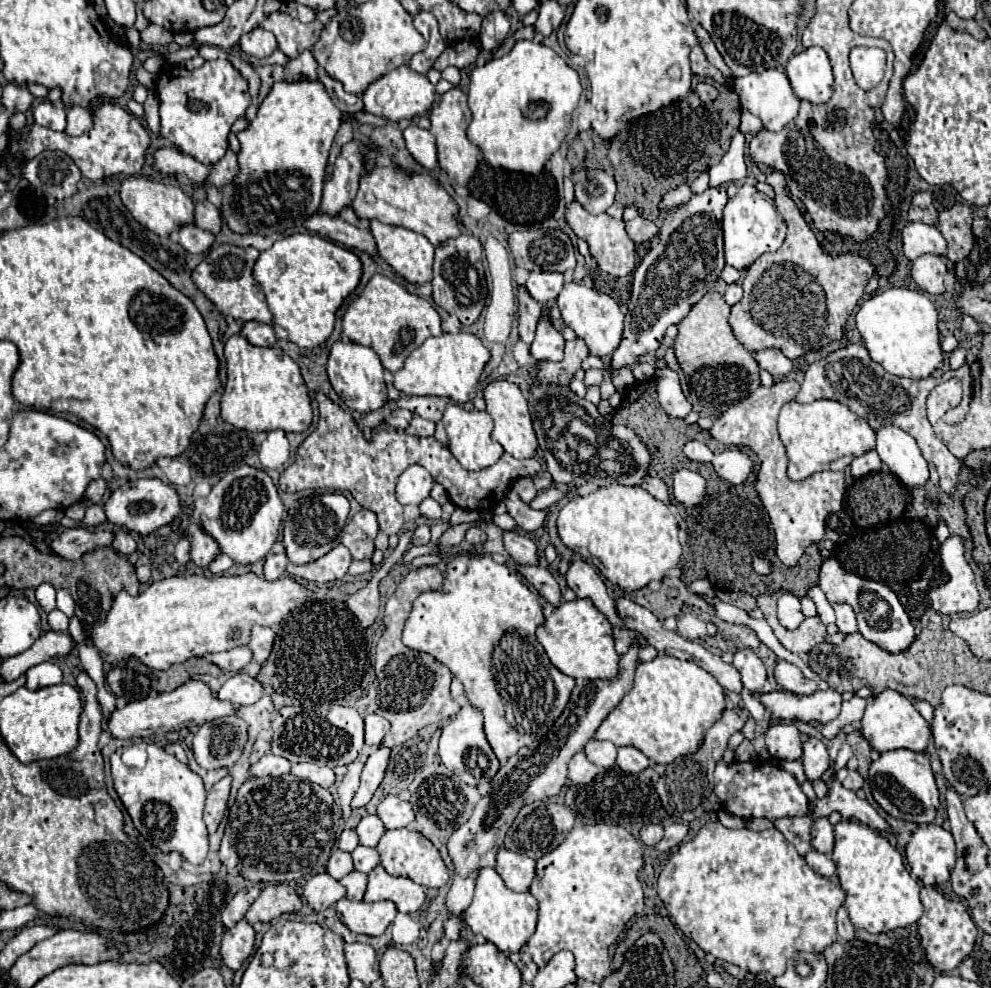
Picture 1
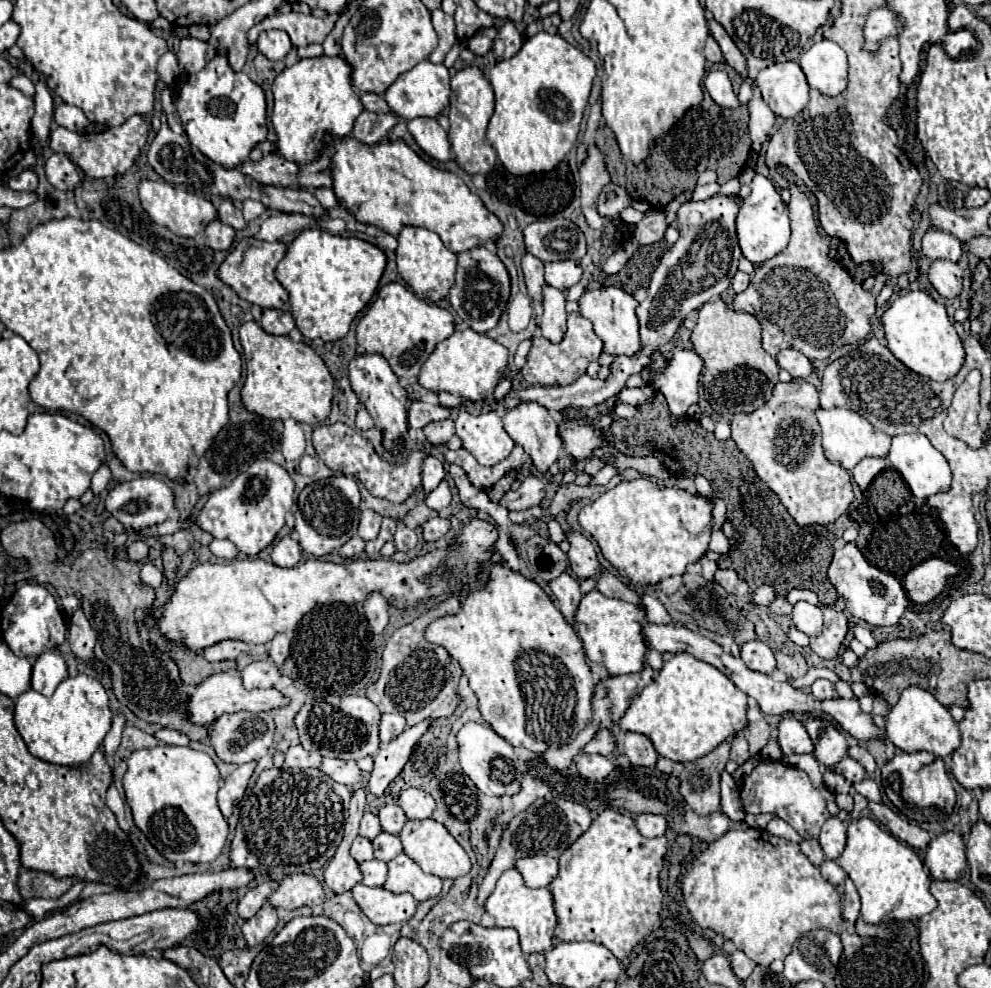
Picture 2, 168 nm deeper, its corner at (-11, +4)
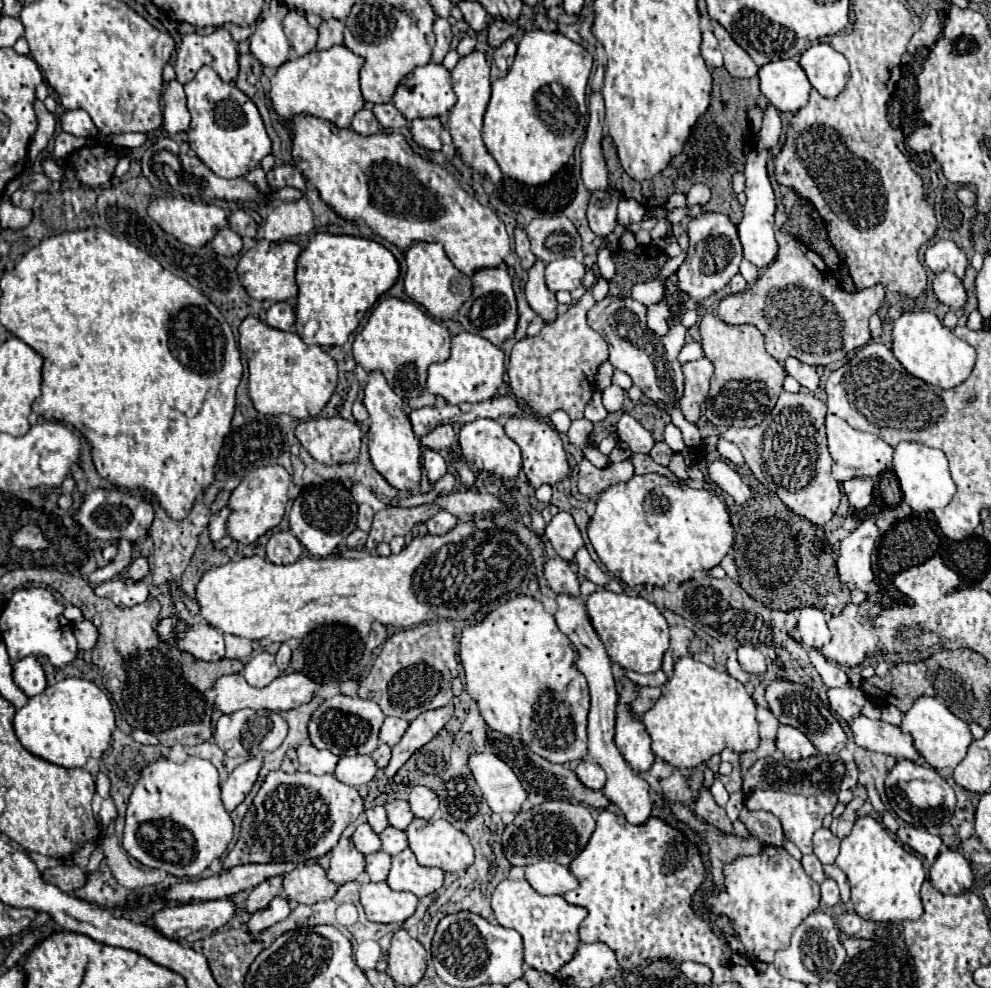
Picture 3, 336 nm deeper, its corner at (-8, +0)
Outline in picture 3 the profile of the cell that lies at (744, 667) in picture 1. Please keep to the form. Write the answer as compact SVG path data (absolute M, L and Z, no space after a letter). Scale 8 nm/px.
M750 646L738 648L738 662L744 672L758 672L758 674L766 672L766 658L758 648Z

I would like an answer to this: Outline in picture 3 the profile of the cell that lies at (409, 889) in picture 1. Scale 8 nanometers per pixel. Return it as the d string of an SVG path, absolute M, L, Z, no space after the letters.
M404 850L392 858L392 868L386 882L396 892L406 890L418 898L424 898L442 888L444 872L440 868L422 868L416 862L416 856L410 850Z

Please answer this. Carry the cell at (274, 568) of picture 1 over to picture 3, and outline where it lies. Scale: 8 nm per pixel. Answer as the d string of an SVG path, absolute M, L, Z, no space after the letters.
M276 532L266 544L266 554L272 564L294 564L302 556L302 544L292 532Z

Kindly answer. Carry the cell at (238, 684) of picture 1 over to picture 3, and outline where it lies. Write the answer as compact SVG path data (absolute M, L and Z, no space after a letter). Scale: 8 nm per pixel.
M262 652L258 656L254 656L246 668L242 670L242 676L246 678L246 682L254 688L264 688L266 684L270 684L274 678L280 676L280 670L274 664L274 656L268 652Z

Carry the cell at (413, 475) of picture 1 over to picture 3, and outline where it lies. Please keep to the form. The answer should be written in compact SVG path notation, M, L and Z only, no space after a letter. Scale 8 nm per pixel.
M426 450L426 454L424 454L424 468L426 468L428 480L432 484L448 472L448 466L446 466L444 456L440 452L434 452L434 450Z

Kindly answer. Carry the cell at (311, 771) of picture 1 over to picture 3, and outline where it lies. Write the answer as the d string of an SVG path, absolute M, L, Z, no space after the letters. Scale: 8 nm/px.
M344 756L340 758L334 776L348 786L368 784L376 774L376 764L370 756Z

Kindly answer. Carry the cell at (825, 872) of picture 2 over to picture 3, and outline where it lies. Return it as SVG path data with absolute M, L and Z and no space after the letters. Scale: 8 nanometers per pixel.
M826 878L820 884L820 892L822 892L822 904L826 906L834 906L840 902L840 894L838 894L838 884L832 878Z

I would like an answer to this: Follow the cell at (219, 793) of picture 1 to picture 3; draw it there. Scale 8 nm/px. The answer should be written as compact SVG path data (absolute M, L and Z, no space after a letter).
M250 758L246 762L242 762L224 782L222 786L222 804L226 808L226 812L232 812L250 792L250 788L254 786L258 772L262 766L262 758Z

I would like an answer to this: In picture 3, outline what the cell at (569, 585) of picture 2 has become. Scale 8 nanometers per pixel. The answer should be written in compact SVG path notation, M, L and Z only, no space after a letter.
M558 594L558 612L556 612L556 624L558 628L572 640L576 650L580 652L580 658L576 662L578 670L586 676L588 686L590 686L590 714L588 714L588 752L590 758L600 764L606 770L606 786L604 794L616 804L626 820L634 826L646 824L648 818L652 816L652 800L648 794L648 784L640 778L638 772L632 770L632 766L624 760L624 756L618 752L614 744L614 732L616 732L616 704L618 704L618 694L614 686L614 676L612 676L612 664L610 658L606 656L606 650L602 648L602 642L598 640L598 634L594 632L590 618L586 616L584 602L578 596L570 594Z

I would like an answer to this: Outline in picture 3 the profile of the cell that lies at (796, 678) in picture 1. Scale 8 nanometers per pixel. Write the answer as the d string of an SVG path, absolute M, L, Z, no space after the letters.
M828 688L830 710L846 722L860 714L860 708L866 704L866 700L868 698L860 688Z

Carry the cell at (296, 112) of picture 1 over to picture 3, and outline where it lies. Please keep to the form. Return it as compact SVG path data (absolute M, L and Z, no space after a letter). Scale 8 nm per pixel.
M332 46L330 50L314 50L302 58L290 60L278 68L272 78L270 100L284 126L298 114L310 114L336 124L338 128L350 126L356 112L364 108L360 92L362 56L350 52L346 46Z

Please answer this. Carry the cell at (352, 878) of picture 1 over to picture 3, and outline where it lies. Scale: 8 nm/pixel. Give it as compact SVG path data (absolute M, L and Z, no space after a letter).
M374 852L374 856L366 856L366 874L370 882L384 882L390 872L390 856L386 852Z

